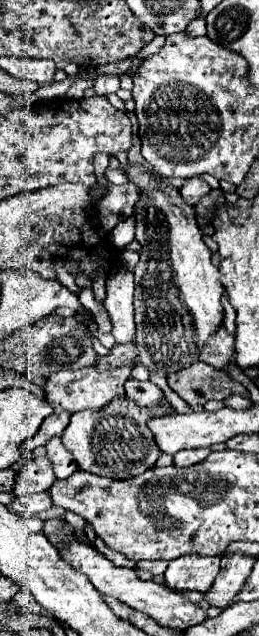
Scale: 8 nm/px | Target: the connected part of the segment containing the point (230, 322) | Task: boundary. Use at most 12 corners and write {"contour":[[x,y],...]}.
{"contour":[[226,293],[221,303],[225,310],[224,327],[231,335],[236,332],[236,312]]}

